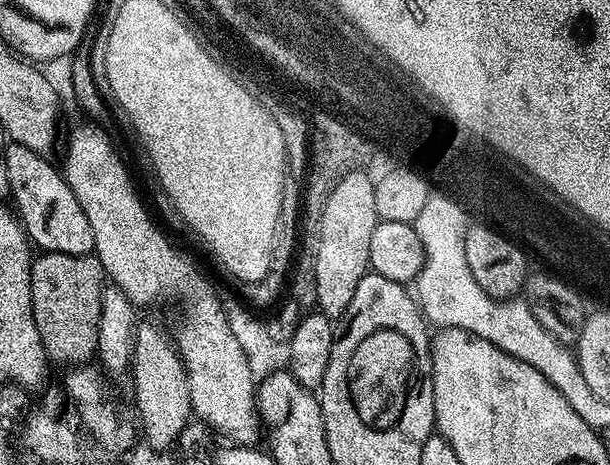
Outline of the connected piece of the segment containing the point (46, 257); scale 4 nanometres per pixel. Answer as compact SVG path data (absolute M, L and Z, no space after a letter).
M43 251L34 256L31 265L33 321L37 321L37 333L41 333L41 341L52 364L87 365L90 359L92 362L96 358L104 286L105 272L94 253L74 255Z

